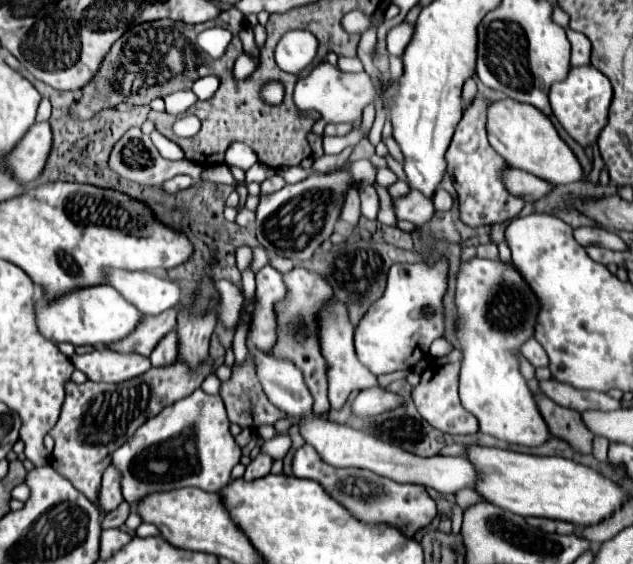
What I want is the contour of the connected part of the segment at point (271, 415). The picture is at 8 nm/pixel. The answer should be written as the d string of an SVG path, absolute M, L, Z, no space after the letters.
M251 356L245 360L243 366L233 366L231 380L223 382L223 386L221 386L221 398L225 402L229 420L239 424L241 428L257 428L259 424L275 424L275 420L285 418L281 412L277 412L277 408L263 394L263 390L259 386L259 380L255 376L253 364L251 364Z

